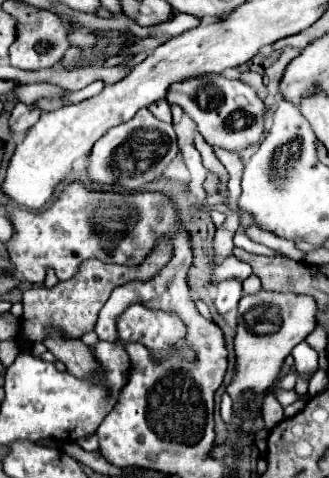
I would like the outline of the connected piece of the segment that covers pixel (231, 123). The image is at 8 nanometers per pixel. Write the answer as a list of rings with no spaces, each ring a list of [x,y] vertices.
[[[206,74],[172,84],[164,100],[168,104],[178,104],[198,124],[198,130],[208,144],[226,150],[244,150],[252,144],[258,144],[264,132],[264,122],[268,118],[266,104],[248,84],[240,80],[230,80],[222,74]]]

